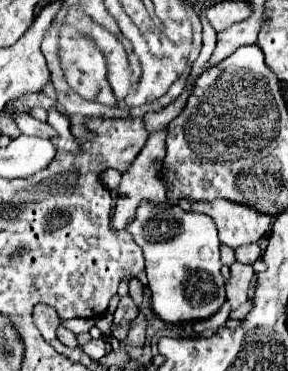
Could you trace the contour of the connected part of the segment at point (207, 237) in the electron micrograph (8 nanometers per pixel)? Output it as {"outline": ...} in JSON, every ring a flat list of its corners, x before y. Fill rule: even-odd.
{"outline":[[145,200,145,204,141,204,141,208,137,208,135,218,127,224,125,228,133,240,141,246,143,254,145,254,145,272,147,272,147,286,151,290,151,304,155,314,165,320,165,322,191,322,191,320,203,320,213,316,221,304,225,302,225,286,223,286,223,276,221,276,221,260,219,260,219,238,217,238,217,228,213,224,213,220,205,214,197,214,197,212,185,212,179,206,171,206,171,204,149,204,149,200],[157,218,157,220,171,220,175,218,181,224,181,232,173,238,161,238,161,240,153,240,151,232,147,228,147,224]]}

